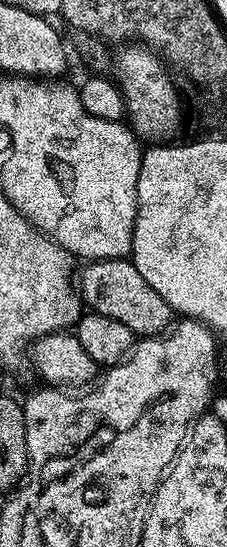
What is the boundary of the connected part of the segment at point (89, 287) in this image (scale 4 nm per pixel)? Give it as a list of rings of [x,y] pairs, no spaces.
[[[131,259],[98,260],[85,263],[83,267],[78,272],[78,295],[91,311],[106,318],[114,318],[122,322],[122,326],[130,326],[133,334],[140,338],[163,333],[169,327],[168,304],[162,294],[154,294],[154,286],[150,286],[150,282],[146,282],[146,278],[138,274]]]

